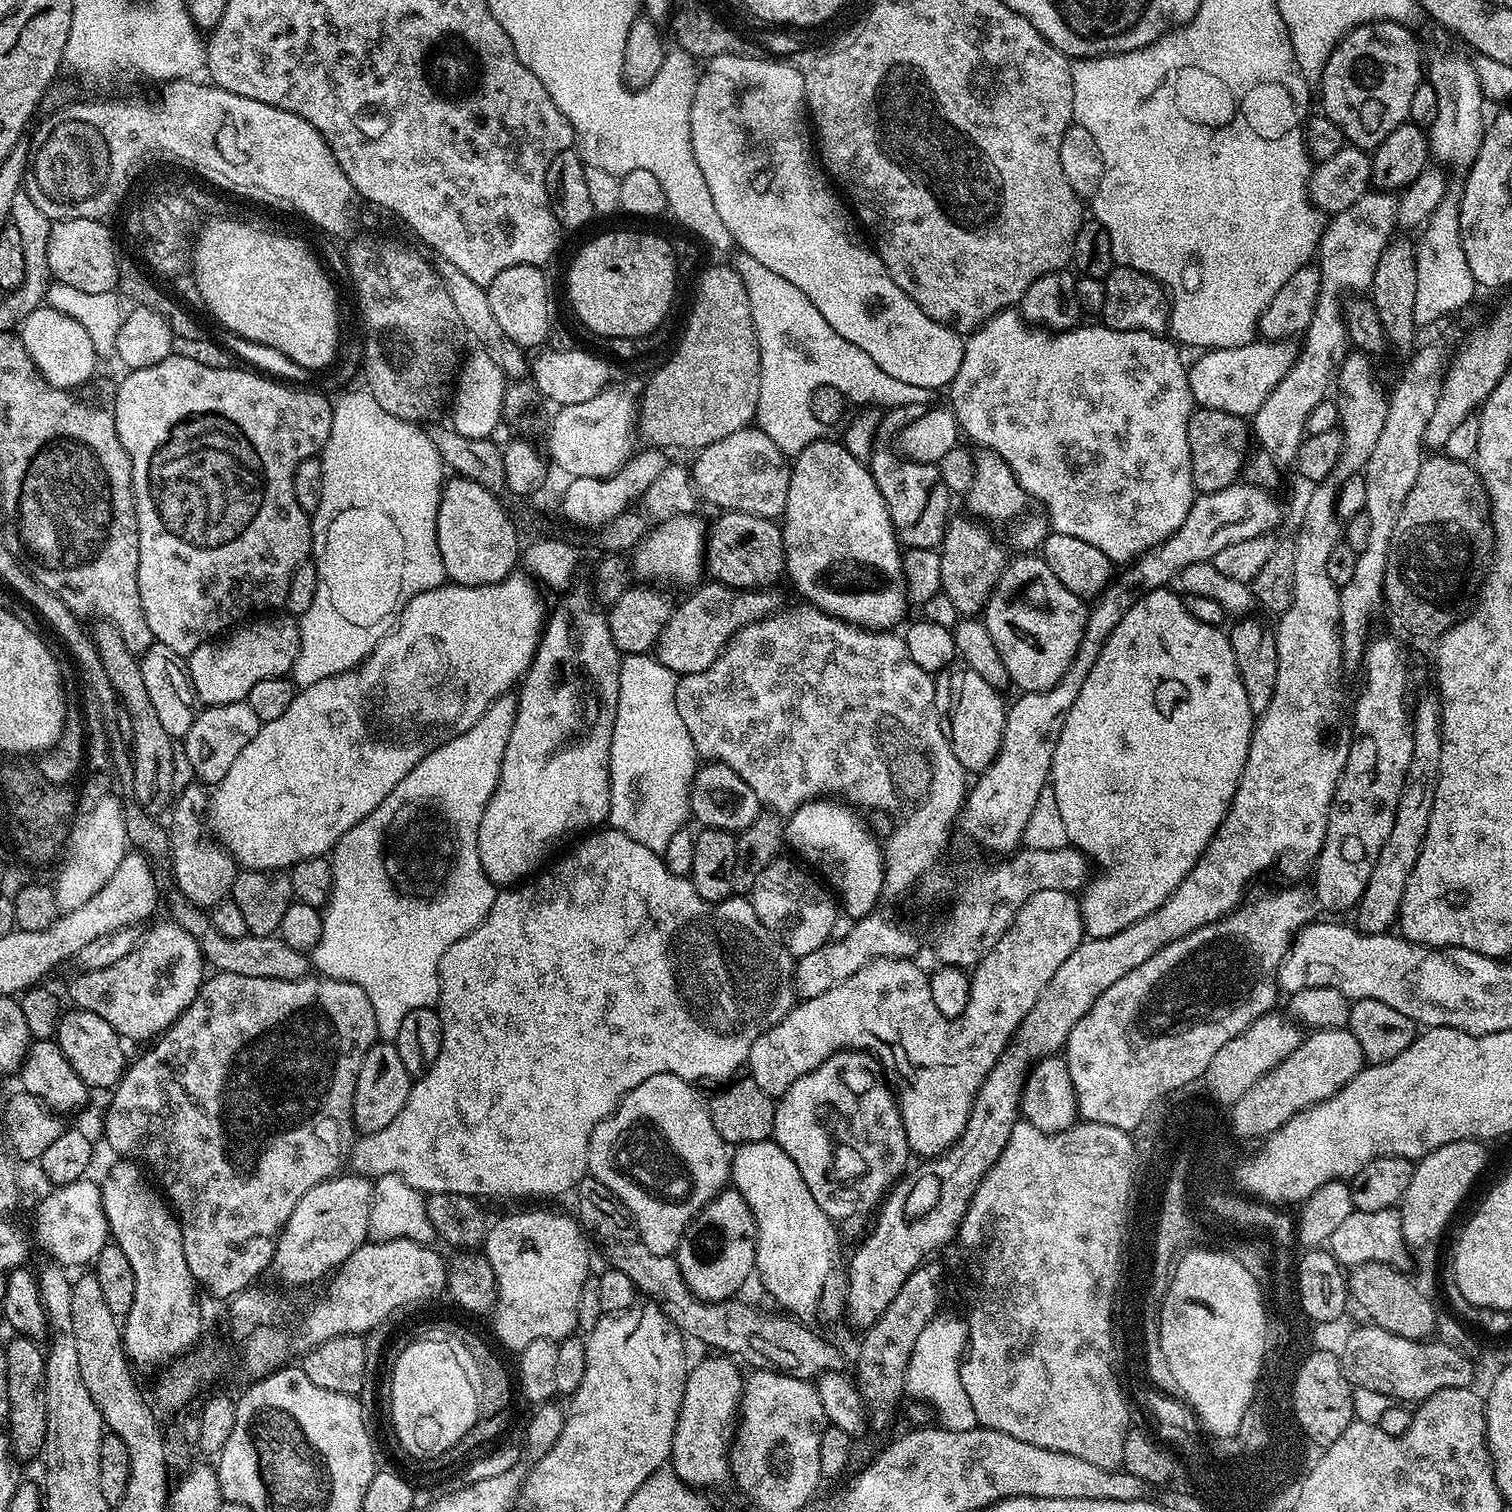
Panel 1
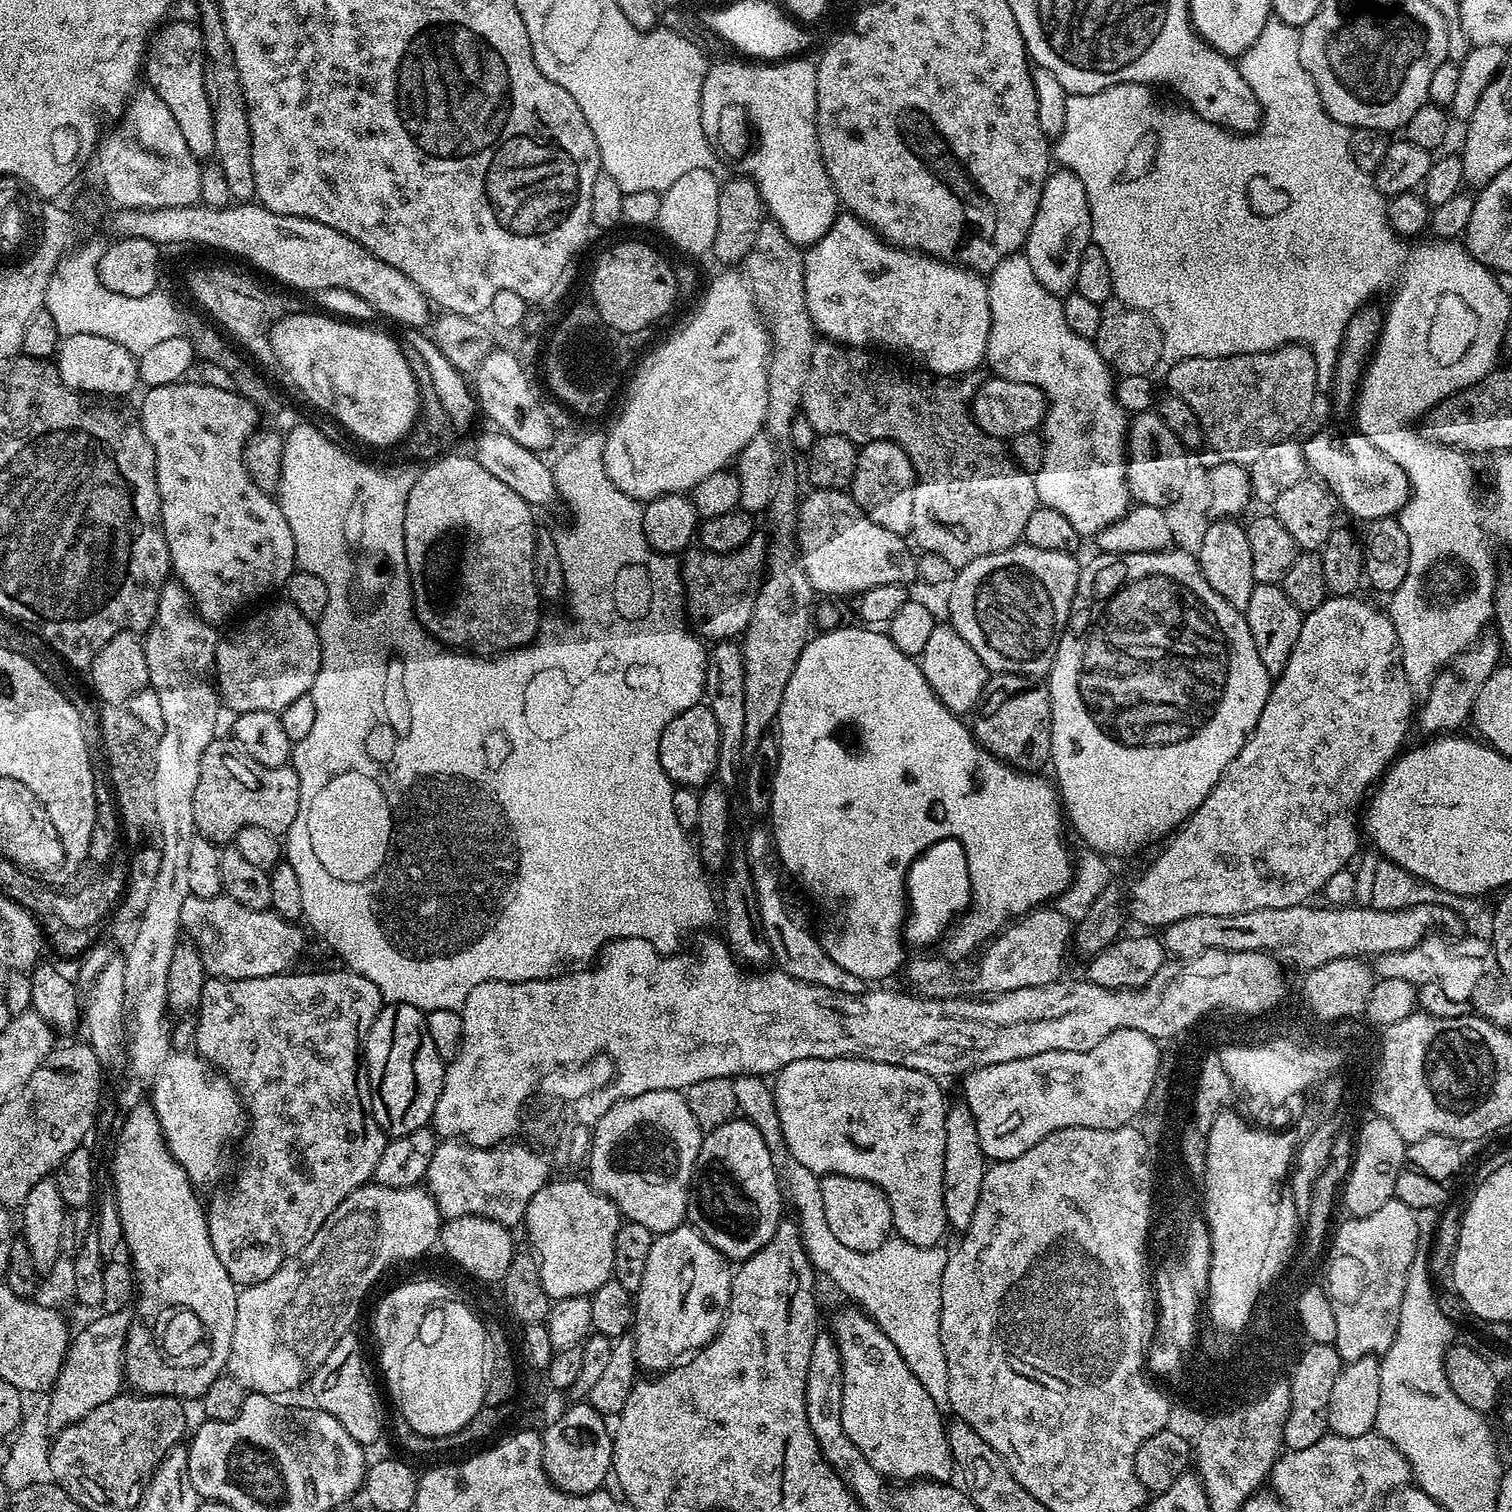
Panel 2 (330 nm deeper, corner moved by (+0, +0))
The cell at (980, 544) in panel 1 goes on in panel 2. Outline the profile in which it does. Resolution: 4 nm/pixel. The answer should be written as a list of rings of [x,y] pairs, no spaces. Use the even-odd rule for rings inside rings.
[[[827,338],[817,342],[812,351],[810,366],[806,374],[806,382],[802,386],[802,394],[800,395],[802,415],[810,422],[813,430],[822,436],[838,434],[842,438],[851,440],[857,446],[869,444],[871,440],[889,440],[906,450],[913,468],[916,469],[914,510],[912,511],[912,530],[910,536],[914,544],[914,539],[916,539],[917,545],[915,544],[915,547],[917,549],[929,552],[930,554],[939,554],[941,558],[946,558],[946,562],[950,562],[950,566],[954,566],[959,570],[966,567],[970,562],[974,562],[974,558],[982,558],[986,554],[998,554],[1002,550],[1012,548],[1014,545],[1021,543],[1024,539],[1026,522],[1030,519],[1030,514],[1034,514],[1034,510],[1040,504],[1038,490],[1036,489],[1036,477],[1033,473],[1023,472],[1016,465],[1003,439],[984,433],[976,424],[976,421],[973,420],[970,405],[973,398],[975,398],[975,392],[979,389],[982,381],[981,377],[976,374],[938,376],[936,373],[927,370],[913,370],[911,367],[908,367],[909,369],[899,368],[898,365],[891,364],[888,360],[879,360],[878,357],[871,356],[871,354],[876,355],[871,351],[865,350],[863,347],[838,344],[836,341]]]

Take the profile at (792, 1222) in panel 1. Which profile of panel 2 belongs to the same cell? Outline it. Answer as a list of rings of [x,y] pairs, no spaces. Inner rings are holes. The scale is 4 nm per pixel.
[[[859,1306],[847,1307],[833,1318],[832,1325],[830,1325],[832,1337],[836,1339],[838,1346],[840,1369],[842,1370],[842,1430],[846,1430],[850,1442],[854,1442],[854,1446],[858,1446],[858,1450],[862,1450],[862,1454],[870,1462],[870,1466],[874,1466],[874,1470],[878,1470],[885,1478],[891,1478],[893,1481],[895,1481],[894,1479],[900,1480],[896,1482],[951,1481],[953,1479],[951,1476],[954,1476],[954,1461],[946,1435],[946,1420],[940,1417],[943,1416],[942,1409],[934,1402],[934,1398],[930,1398],[930,1394],[926,1394],[926,1386],[922,1386],[922,1382],[918,1382],[918,1378],[914,1378],[914,1374],[902,1358],[902,1354],[898,1354],[898,1346],[894,1346],[894,1342],[890,1342],[890,1338],[886,1338],[883,1328],[879,1328],[863,1308]]]

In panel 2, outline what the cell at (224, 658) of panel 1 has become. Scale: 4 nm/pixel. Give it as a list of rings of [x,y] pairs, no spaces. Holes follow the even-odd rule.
[[[281,602],[260,608],[233,632],[216,641],[215,683],[225,705],[237,714],[250,710],[281,712],[294,698],[311,693],[320,669],[320,633],[292,604]]]

